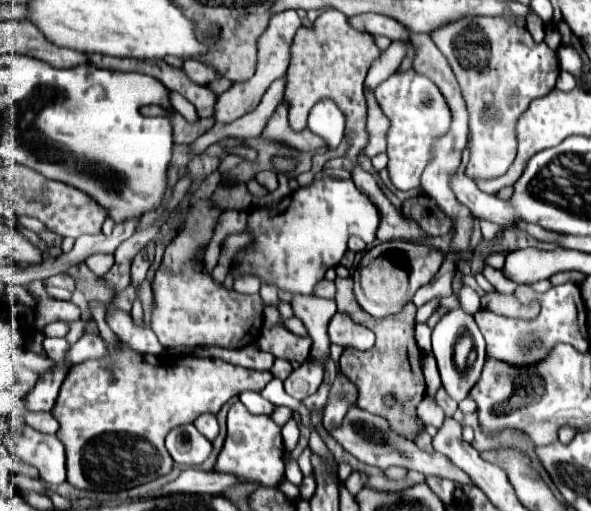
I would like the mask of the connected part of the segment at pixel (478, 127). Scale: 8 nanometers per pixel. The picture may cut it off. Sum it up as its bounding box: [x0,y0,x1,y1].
[429,17,559,179]

